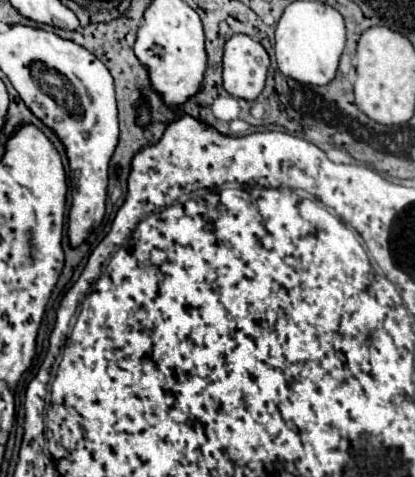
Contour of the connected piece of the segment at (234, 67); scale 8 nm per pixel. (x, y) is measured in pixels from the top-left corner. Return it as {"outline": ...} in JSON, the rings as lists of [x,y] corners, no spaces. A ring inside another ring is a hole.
{"outline":[[[233,35],[223,53],[223,87],[233,97],[255,101],[269,69],[269,55],[263,45],[249,35]]]}

